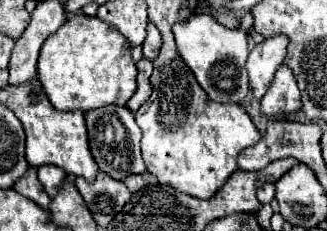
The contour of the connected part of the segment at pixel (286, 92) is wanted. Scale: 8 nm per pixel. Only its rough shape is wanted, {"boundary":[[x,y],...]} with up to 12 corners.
{"boundary":[[276,70],[262,102],[262,114],[276,118],[300,110],[294,74]]}

